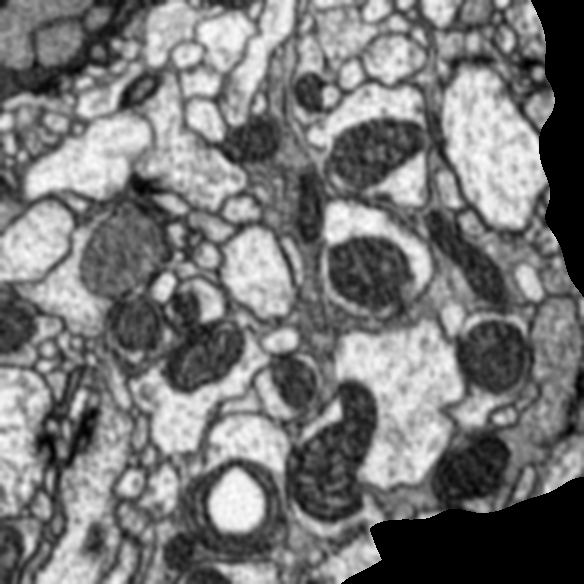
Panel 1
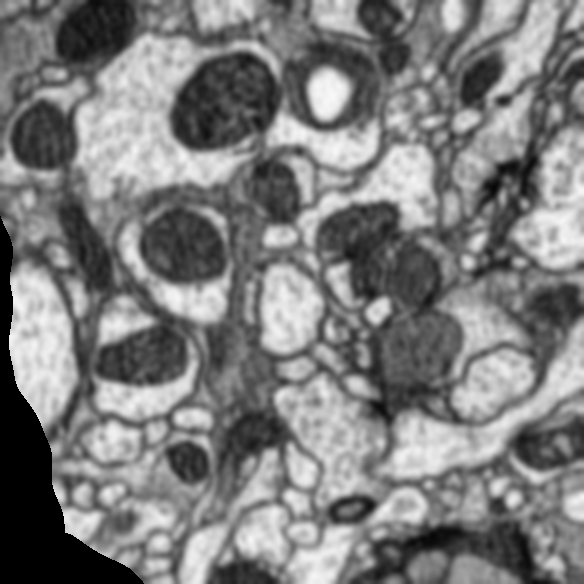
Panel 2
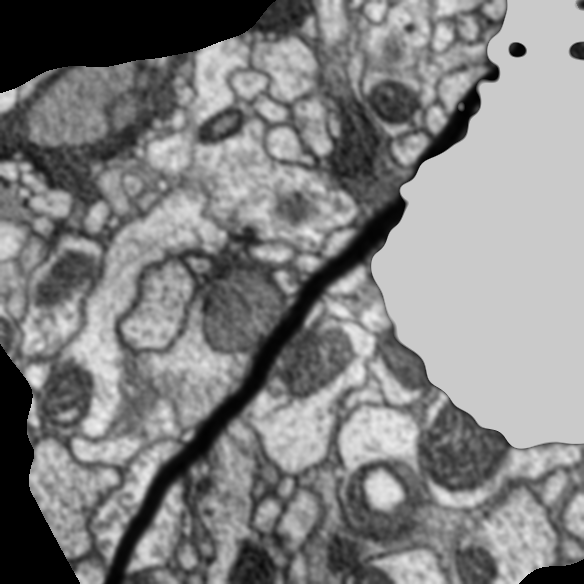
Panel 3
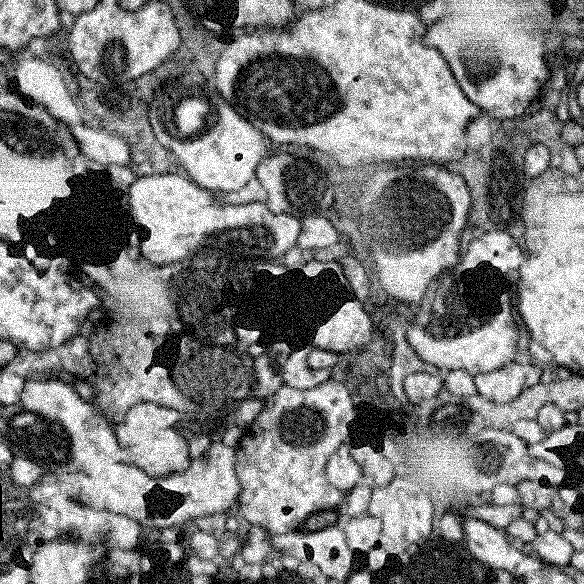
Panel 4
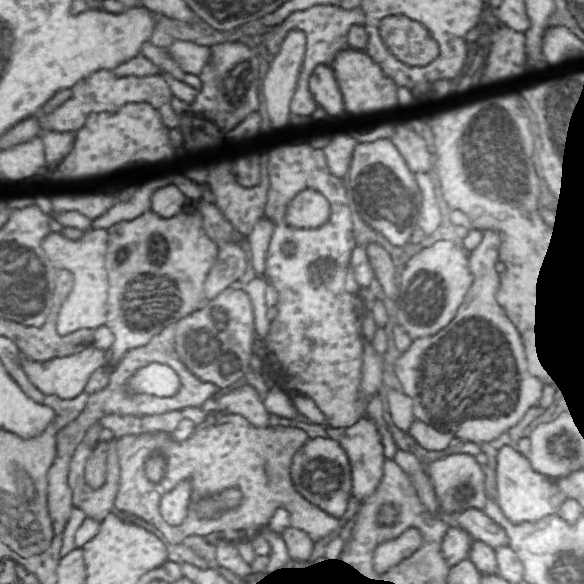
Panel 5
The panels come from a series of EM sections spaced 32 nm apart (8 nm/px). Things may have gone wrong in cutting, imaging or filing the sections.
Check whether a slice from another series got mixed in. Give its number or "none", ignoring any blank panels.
5

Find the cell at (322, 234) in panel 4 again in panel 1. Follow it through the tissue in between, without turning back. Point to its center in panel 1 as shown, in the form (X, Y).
(285, 340)

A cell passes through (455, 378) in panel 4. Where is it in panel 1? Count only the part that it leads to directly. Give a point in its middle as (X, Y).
(351, 74)

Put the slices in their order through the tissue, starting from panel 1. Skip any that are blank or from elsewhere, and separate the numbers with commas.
1, 2, 3, 4

